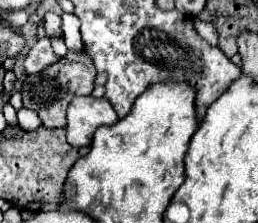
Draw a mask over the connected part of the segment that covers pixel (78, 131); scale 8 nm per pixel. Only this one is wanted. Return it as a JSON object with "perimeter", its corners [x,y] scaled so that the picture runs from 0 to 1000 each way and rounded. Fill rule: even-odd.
{"perimeter":[[[287,435],[264,480],[256,623],[279,659],[349,650],[357,605],[388,561],[434,561],[450,543],[457,516],[411,435]]]}

